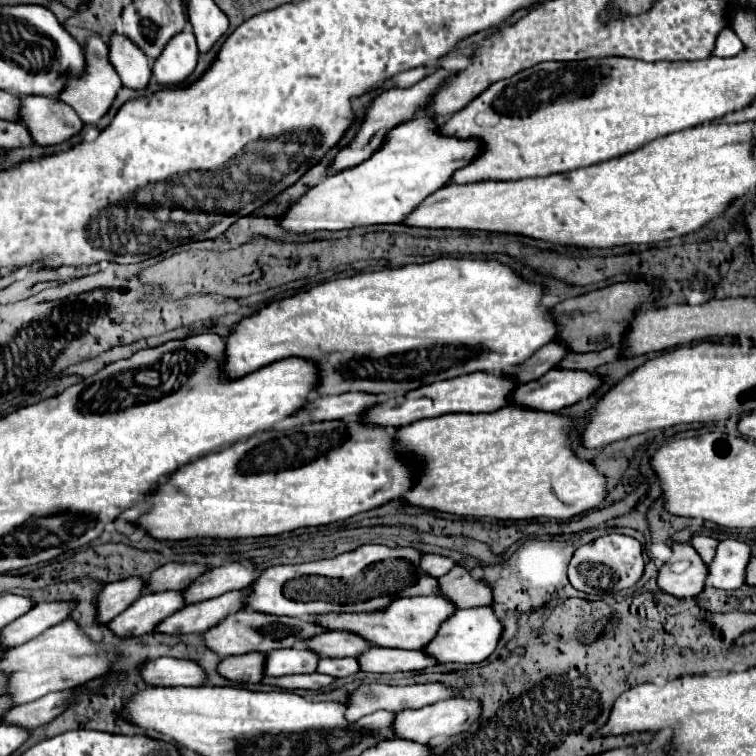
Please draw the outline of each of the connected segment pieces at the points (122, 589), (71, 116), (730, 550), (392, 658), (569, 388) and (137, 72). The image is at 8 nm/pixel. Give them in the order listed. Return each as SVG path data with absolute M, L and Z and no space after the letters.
M129 577L127 581L115 581L105 585L99 593L99 623L109 623L121 611L125 611L147 587L143 577Z
M27 97L21 107L21 121L37 145L59 145L83 129L75 109L53 97Z
M725 539L717 547L717 555L709 565L709 583L717 589L739 589L745 585L747 565L753 557L753 547L743 541Z
M371 647L361 657L357 657L361 671L373 673L395 673L395 671L421 671L437 665L433 657L425 651L403 651L403 649L383 649Z
M553 369L537 381L519 385L511 397L511 403L529 409L559 411L563 407L587 399L601 385L603 385L601 373Z
M111 35L109 61L113 63L115 71L119 73L123 87L135 89L135 91L147 89L151 75L153 75L149 59L127 37Z

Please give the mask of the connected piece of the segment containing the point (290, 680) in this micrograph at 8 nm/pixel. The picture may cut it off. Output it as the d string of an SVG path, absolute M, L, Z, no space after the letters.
M323 673L311 675L287 675L287 677L265 677L263 683L273 683L283 689L321 689L335 681L335 677L327 677Z

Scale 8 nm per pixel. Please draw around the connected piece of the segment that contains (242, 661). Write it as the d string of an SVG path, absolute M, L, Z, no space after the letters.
M243 653L239 657L225 657L219 663L219 673L239 683L259 683L265 677L265 653Z

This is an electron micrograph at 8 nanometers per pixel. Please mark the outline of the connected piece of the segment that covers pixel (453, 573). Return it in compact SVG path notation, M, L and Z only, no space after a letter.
M461 565L453 567L447 575L443 575L439 579L439 585L441 595L449 597L457 605L457 609L489 605L493 601L493 593L487 581L473 577L471 571Z

